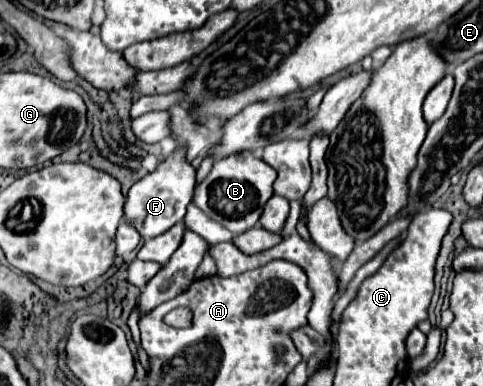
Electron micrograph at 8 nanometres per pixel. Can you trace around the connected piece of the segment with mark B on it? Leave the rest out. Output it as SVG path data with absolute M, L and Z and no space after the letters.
M251 151L235 153L215 161L207 179L195 189L193 203L199 209L203 209L203 213L207 213L213 221L219 221L219 225L229 229L233 237L237 237L257 225L265 203L273 195L275 177L275 169L267 165L263 159L255 159Z

